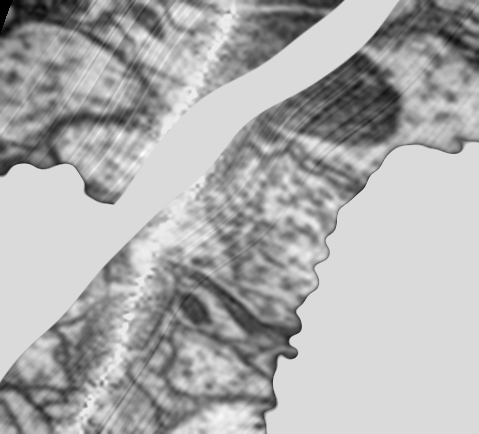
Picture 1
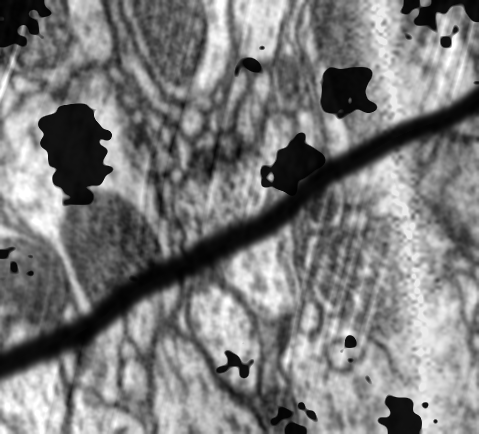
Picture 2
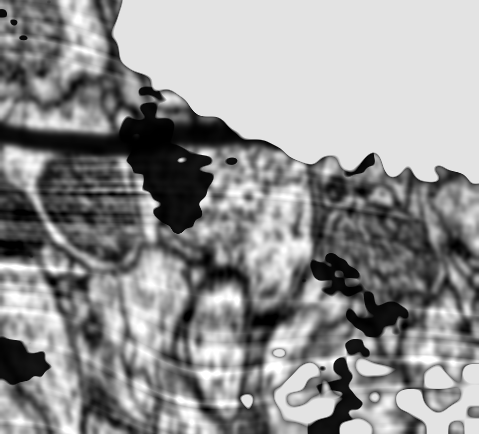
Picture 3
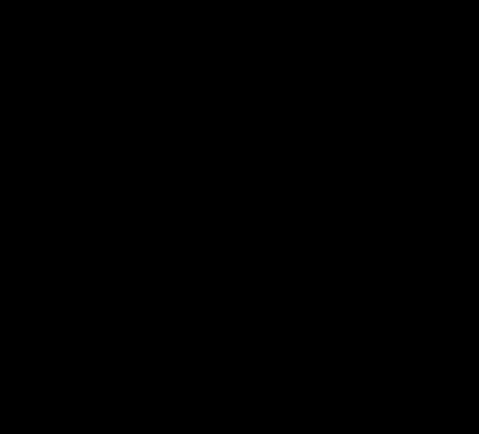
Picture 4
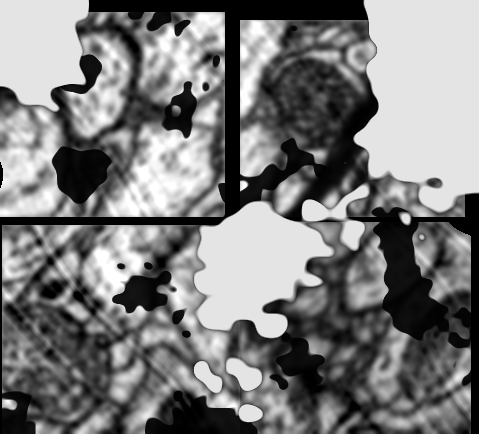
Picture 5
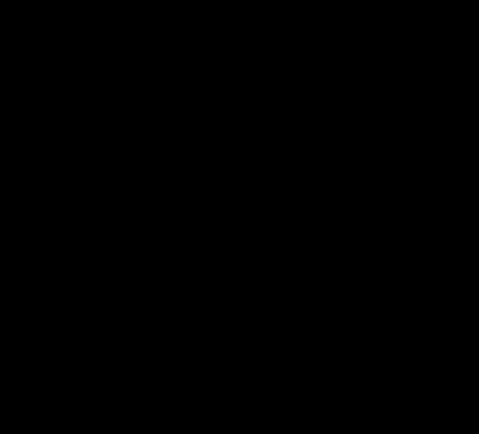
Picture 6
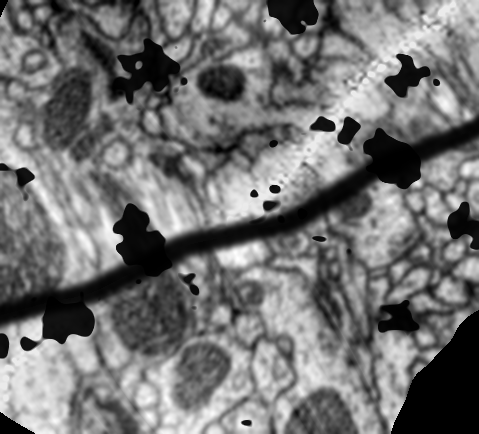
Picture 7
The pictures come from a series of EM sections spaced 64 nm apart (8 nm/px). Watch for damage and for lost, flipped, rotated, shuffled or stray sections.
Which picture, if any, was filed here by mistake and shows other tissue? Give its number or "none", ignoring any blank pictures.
7

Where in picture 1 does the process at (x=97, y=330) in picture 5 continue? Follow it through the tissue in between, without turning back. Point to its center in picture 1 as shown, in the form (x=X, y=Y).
(x=202, y=366)

